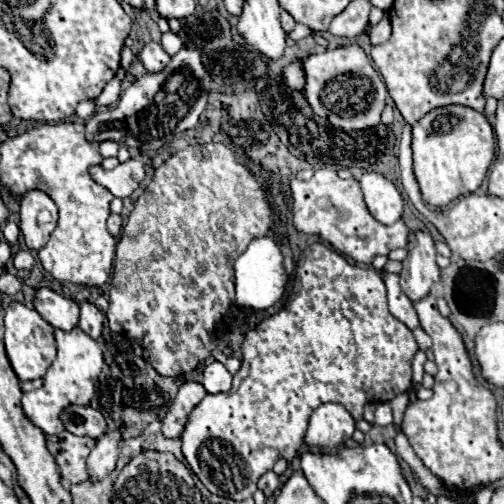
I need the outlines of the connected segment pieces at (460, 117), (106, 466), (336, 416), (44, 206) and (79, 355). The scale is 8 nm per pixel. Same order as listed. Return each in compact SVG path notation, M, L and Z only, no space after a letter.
M442 106L428 112L412 126L414 176L420 184L422 200L442 208L458 196L476 192L494 160L494 148L494 130L484 114L466 106Z
M120 424L116 430L106 432L104 436L98 438L94 450L88 456L88 468L90 468L92 480L102 480L114 470L116 458L118 458L118 442L122 434L124 434L124 424Z
M322 404L310 416L304 442L310 448L336 448L354 434L354 418L340 404Z
M36 188L28 190L22 196L20 230L30 250L40 250L48 242L52 230L56 228L56 220L58 220L56 204L46 192L40 192Z
M74 328L70 332L56 330L56 348L58 348L58 356L50 364L50 368L44 376L44 386L38 390L32 390L32 392L24 392L24 398L22 398L22 408L24 408L26 416L38 428L42 428L44 434L56 434L56 432L64 430L64 426L60 422L60 412L68 404L80 404L80 406L90 404L98 376L102 372L102 364L104 364L98 342L92 340L90 336L86 336L80 328Z

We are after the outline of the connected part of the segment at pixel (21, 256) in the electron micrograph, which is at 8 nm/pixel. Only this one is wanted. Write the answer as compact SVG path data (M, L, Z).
M18 252L18 254L14 256L14 266L16 266L18 270L30 272L32 266L34 266L34 256L32 256L30 252Z

